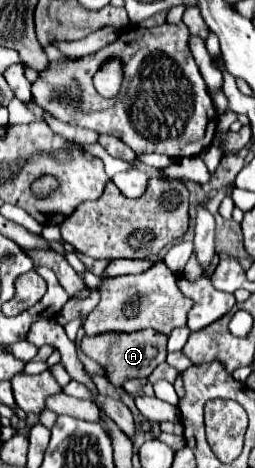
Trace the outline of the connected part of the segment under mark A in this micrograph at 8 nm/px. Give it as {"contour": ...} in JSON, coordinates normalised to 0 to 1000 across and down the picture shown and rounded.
{"contour":[[[537,705],[514,714],[388,714],[388,718],[325,718],[318,748],[373,774],[388,774],[412,791],[420,812],[475,829],[490,812],[514,808],[584,808],[600,786],[631,778],[655,761],[655,718],[616,705]]]}

